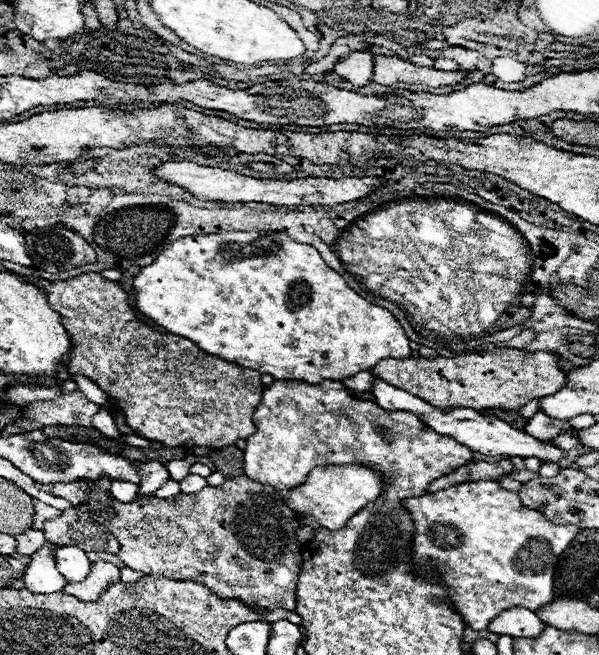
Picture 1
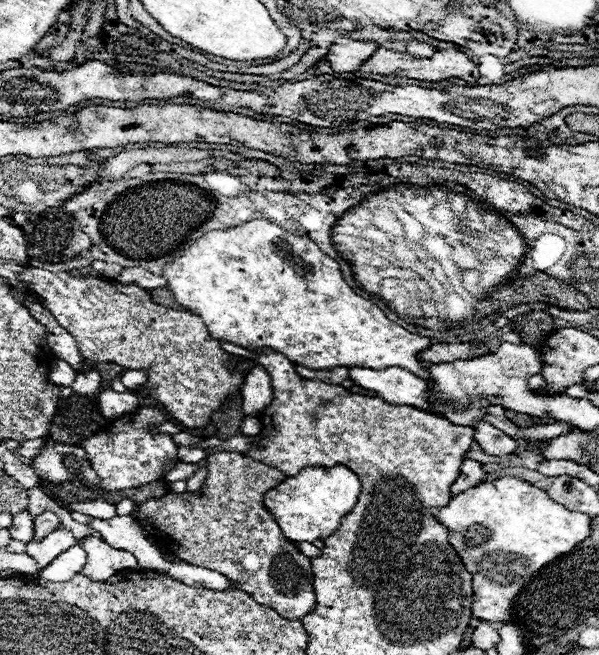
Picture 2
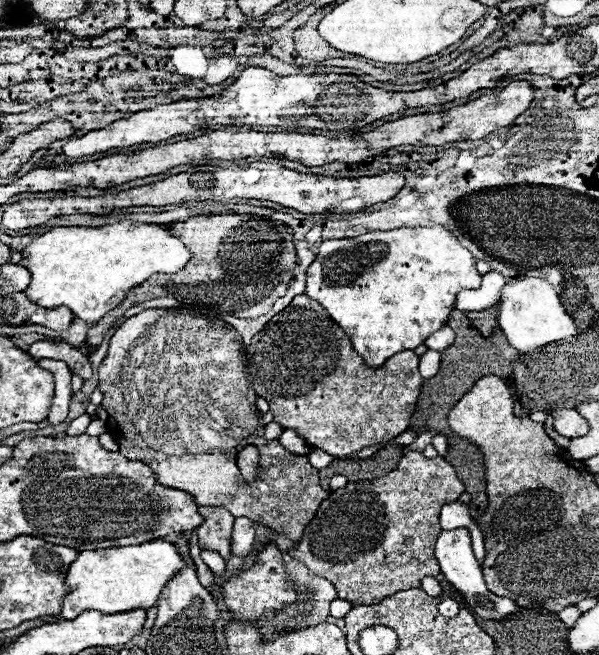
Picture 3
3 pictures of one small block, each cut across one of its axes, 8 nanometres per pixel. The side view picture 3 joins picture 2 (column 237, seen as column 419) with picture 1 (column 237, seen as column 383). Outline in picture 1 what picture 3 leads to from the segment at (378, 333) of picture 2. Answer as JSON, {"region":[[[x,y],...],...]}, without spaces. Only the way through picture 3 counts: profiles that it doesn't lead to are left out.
{"region":[[[250,230],[250,232],[218,232],[218,234],[202,234],[202,236],[184,236],[174,240],[150,266],[142,266],[140,272],[134,276],[134,298],[136,298],[136,310],[144,314],[146,318],[154,320],[158,326],[166,328],[172,334],[186,336],[194,344],[198,344],[204,352],[216,354],[226,362],[234,362],[244,368],[258,370],[262,374],[270,374],[274,380],[302,380],[308,384],[320,384],[324,380],[344,380],[350,378],[358,372],[368,372],[372,370],[380,360],[384,358],[408,358],[410,356],[410,346],[408,346],[408,336],[404,334],[402,326],[398,320],[382,306],[376,306],[368,300],[364,300],[360,294],[356,294],[344,278],[334,272],[332,268],[326,266],[322,256],[314,246],[308,244],[298,244],[290,240],[282,232],[266,232],[266,230]]]}

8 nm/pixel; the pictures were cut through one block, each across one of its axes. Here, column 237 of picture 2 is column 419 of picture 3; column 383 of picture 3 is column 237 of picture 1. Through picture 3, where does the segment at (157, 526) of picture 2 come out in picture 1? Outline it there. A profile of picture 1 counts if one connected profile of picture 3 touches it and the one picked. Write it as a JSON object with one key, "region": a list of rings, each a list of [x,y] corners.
{"region":[[[236,476],[222,486],[206,486],[206,490],[200,490],[198,494],[176,494],[172,498],[148,496],[128,504],[118,502],[110,494],[106,478],[96,482],[54,484],[52,492],[58,498],[66,498],[72,506],[86,510],[90,518],[106,526],[120,542],[118,558],[144,576],[158,574],[174,580],[202,582],[202,586],[220,598],[240,598],[240,602],[258,606],[258,610],[274,610],[274,606],[278,606],[292,612],[296,608],[296,584],[302,562],[300,544],[296,540],[300,524],[296,514],[286,506],[284,496],[266,484],[254,482],[248,476]]]}

